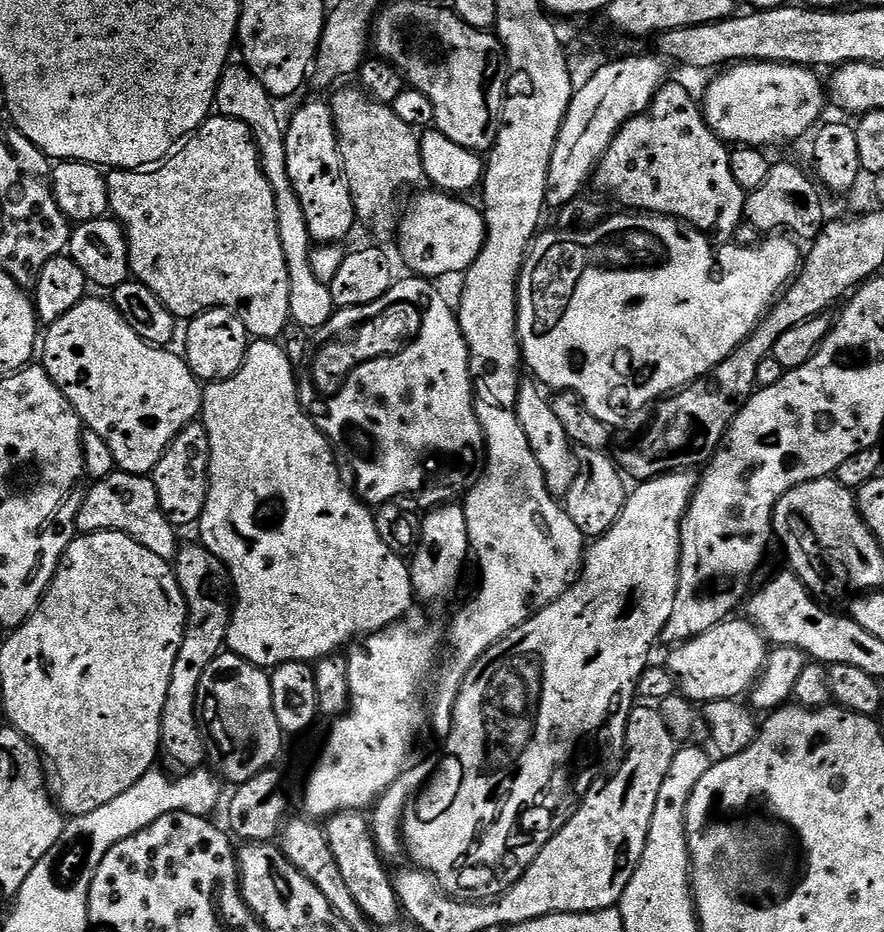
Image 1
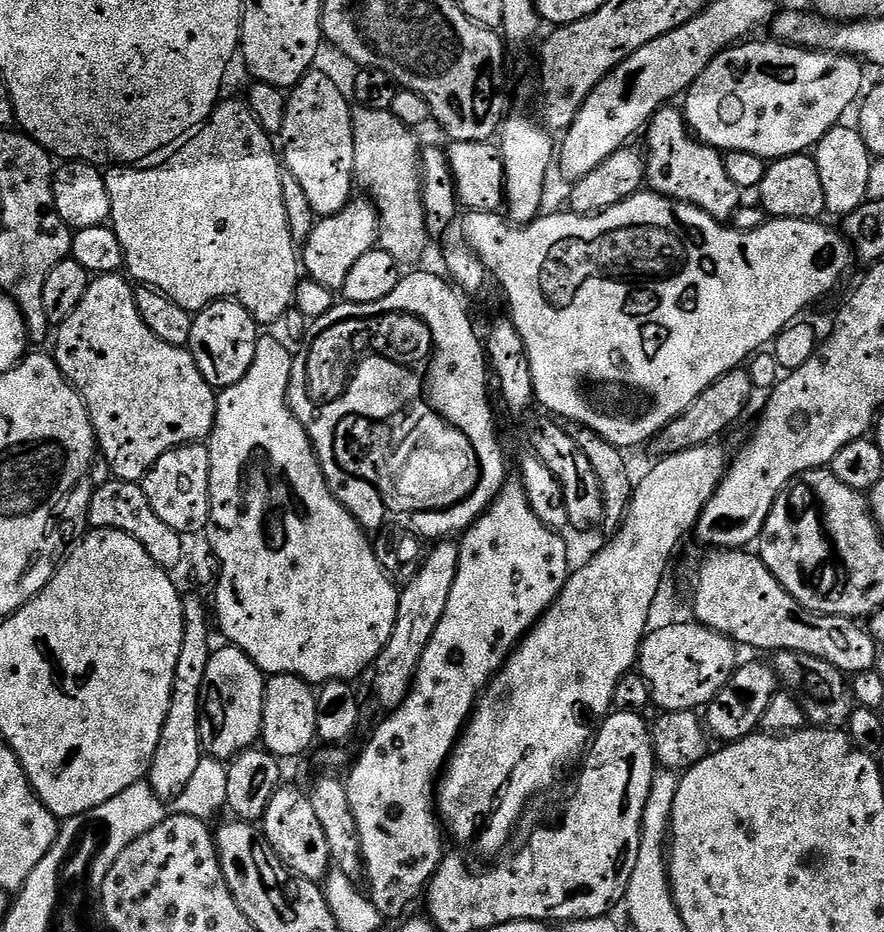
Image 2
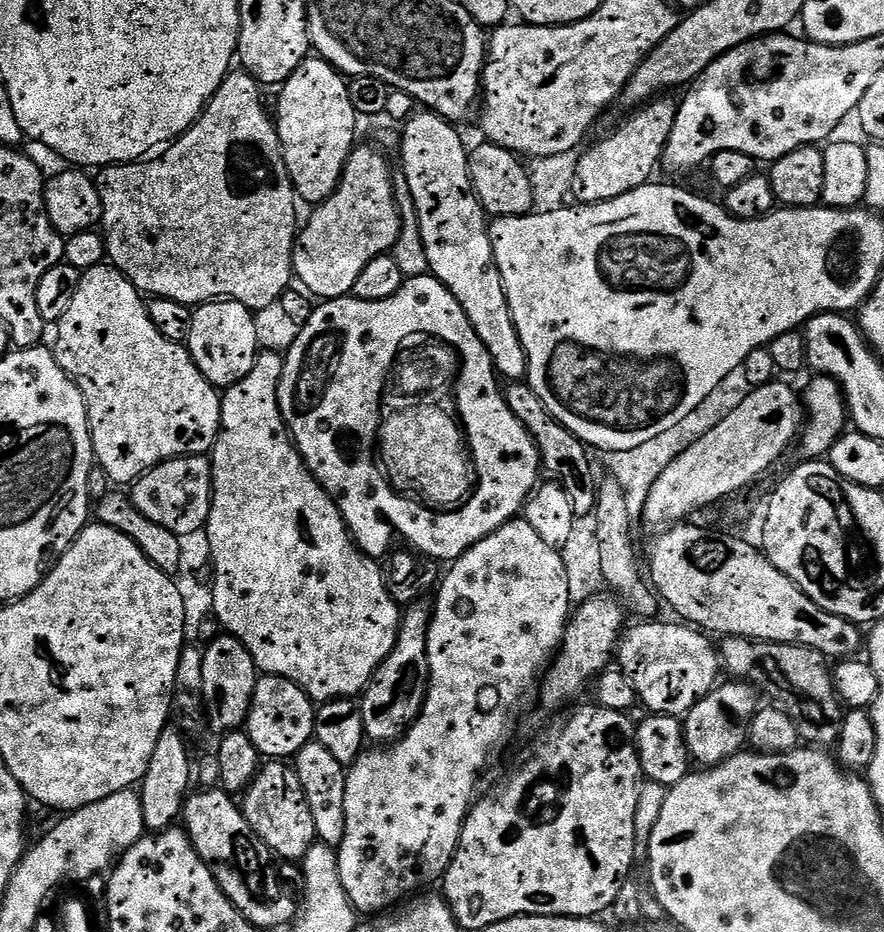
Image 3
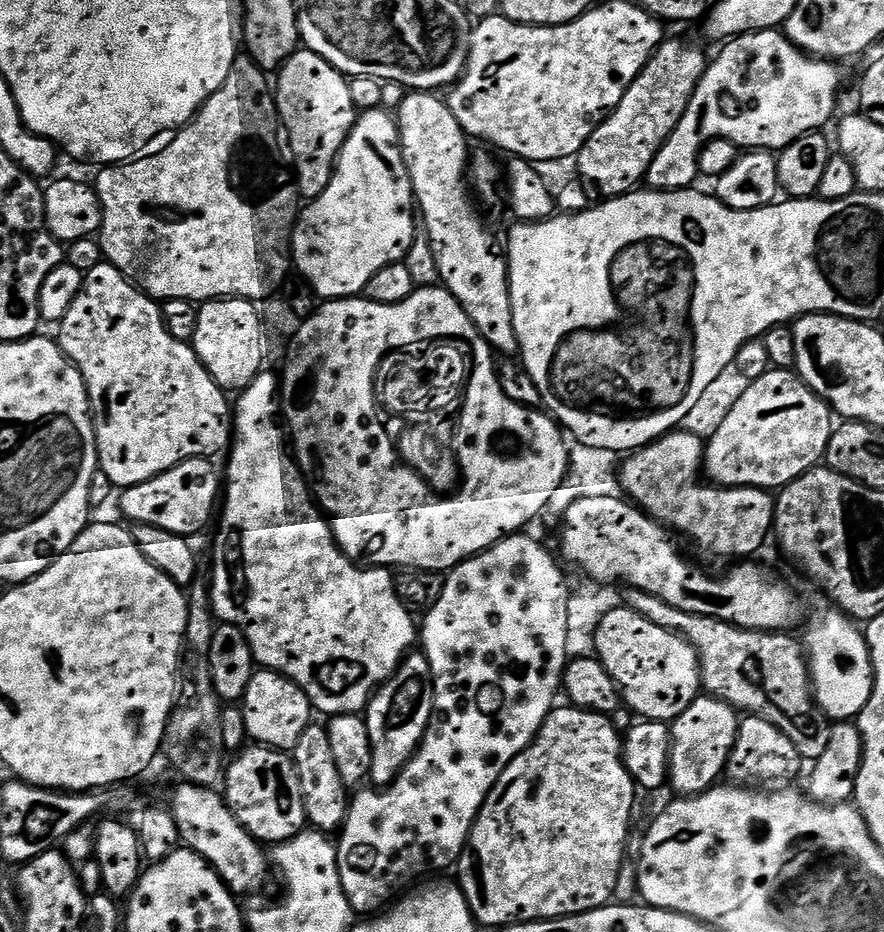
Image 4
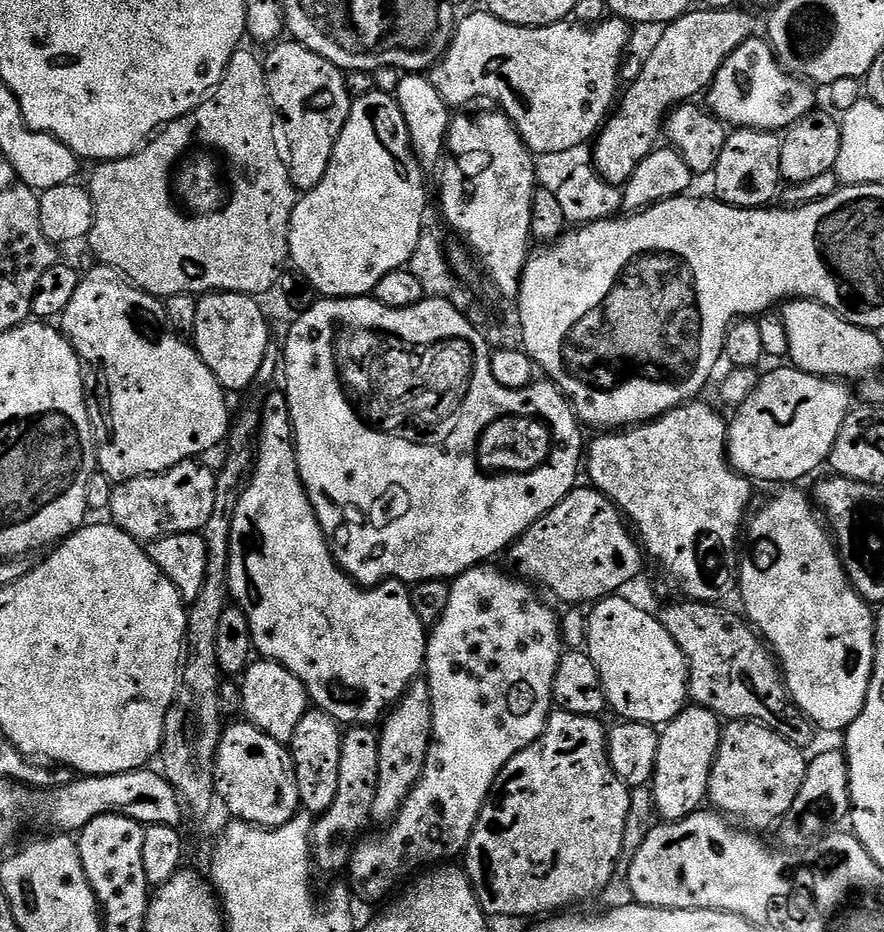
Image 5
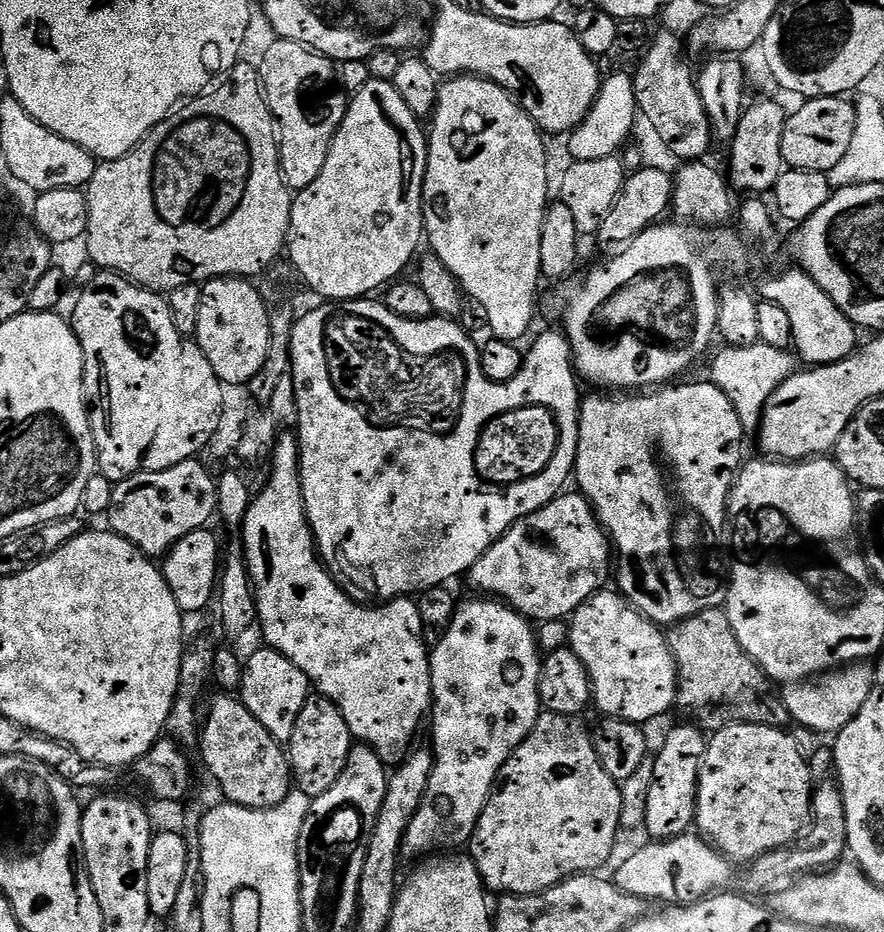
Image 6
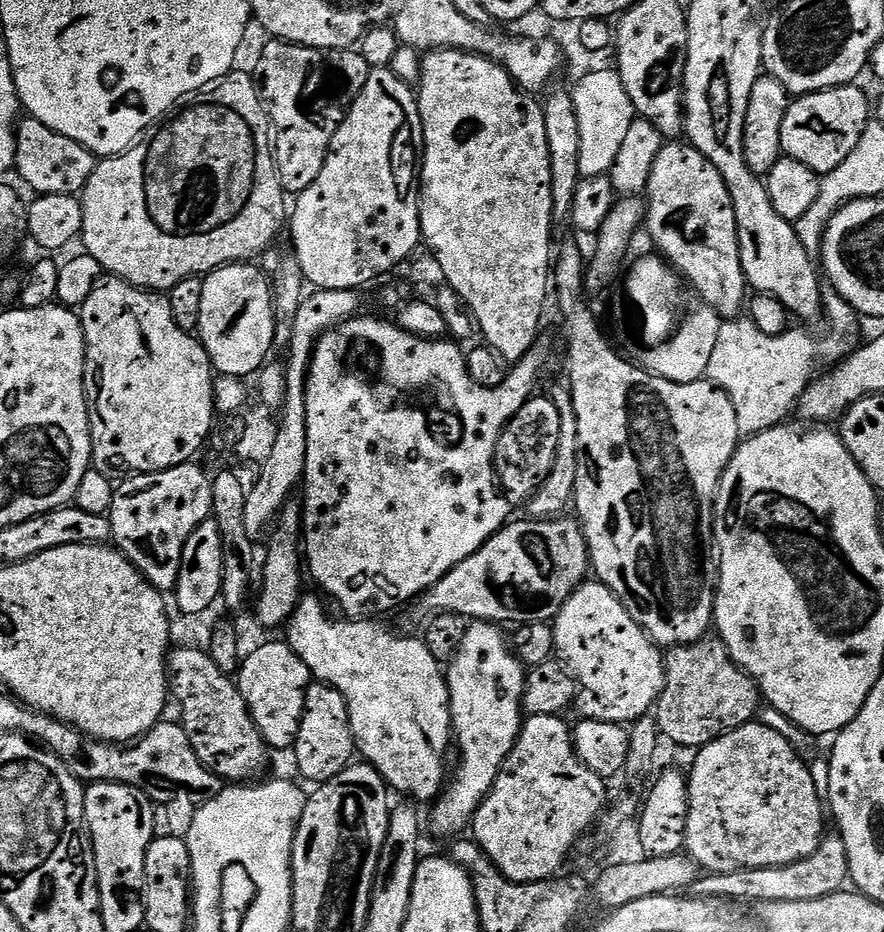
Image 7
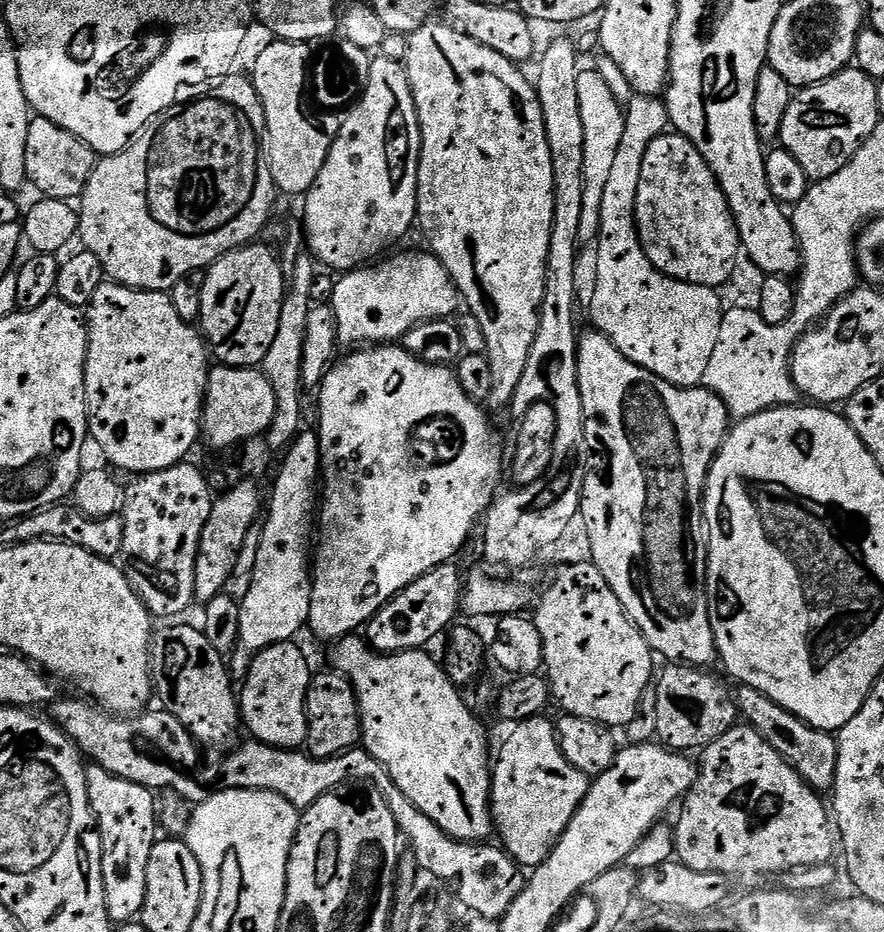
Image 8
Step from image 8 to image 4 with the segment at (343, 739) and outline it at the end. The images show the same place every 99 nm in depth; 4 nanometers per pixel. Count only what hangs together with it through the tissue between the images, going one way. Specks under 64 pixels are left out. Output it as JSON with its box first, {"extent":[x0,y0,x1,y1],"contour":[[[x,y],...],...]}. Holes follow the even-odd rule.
{"extent":[290,722,350,834],"contour":[[[319,722],[309,724],[306,730],[302,730],[302,738],[298,738],[298,746],[292,748],[290,755],[298,774],[298,782],[302,786],[302,802],[307,823],[315,831],[325,834],[335,833],[348,817],[350,790],[338,774],[334,754],[330,751],[330,736],[327,727]]]}

